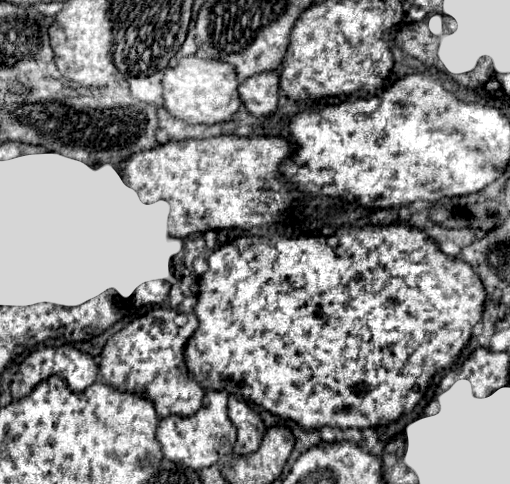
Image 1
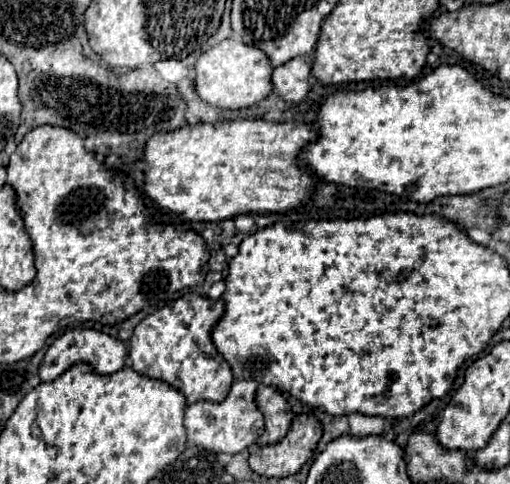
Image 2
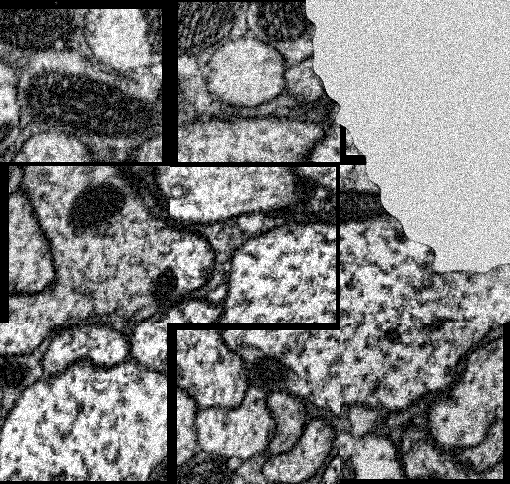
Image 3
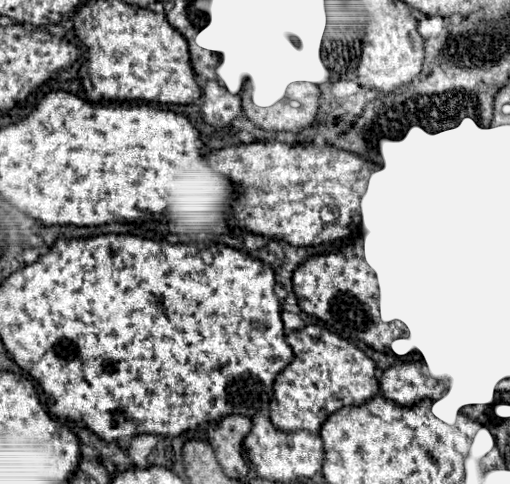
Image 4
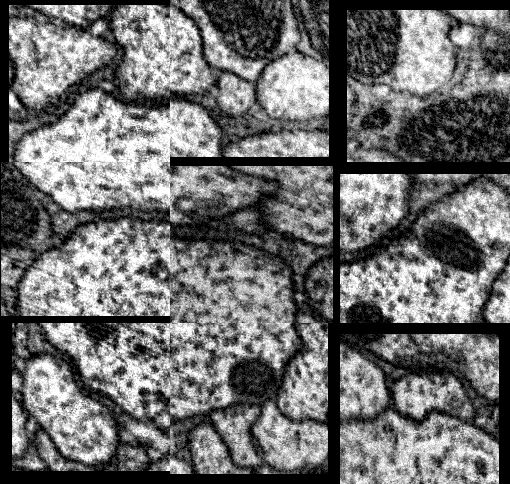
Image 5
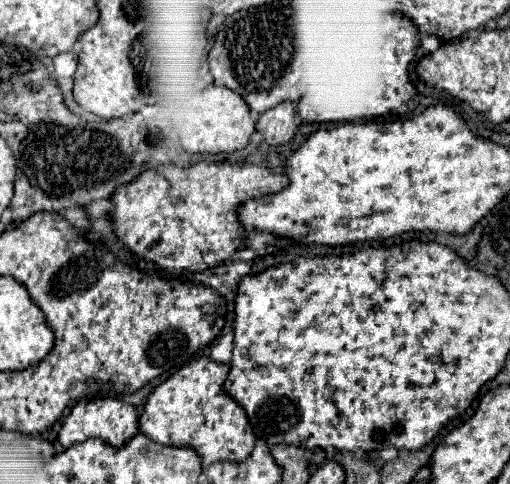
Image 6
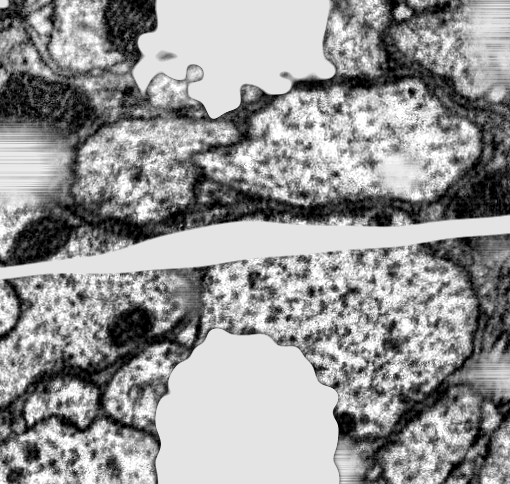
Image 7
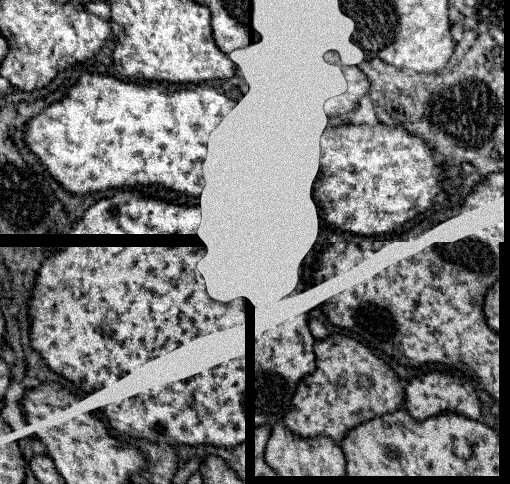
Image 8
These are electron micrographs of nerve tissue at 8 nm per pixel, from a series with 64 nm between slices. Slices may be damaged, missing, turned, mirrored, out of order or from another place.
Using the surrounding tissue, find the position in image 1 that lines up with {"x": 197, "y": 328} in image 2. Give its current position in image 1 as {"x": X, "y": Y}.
{"x": 164, "y": 345}

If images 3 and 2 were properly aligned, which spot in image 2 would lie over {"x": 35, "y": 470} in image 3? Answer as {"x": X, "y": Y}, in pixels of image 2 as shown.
{"x": 30, "y": 480}

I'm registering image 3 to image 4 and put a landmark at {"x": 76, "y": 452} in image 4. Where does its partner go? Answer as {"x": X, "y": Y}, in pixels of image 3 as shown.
{"x": 422, "y": 423}

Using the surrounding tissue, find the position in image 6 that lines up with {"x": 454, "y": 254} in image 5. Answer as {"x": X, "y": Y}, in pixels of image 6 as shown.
{"x": 82, "y": 277}

